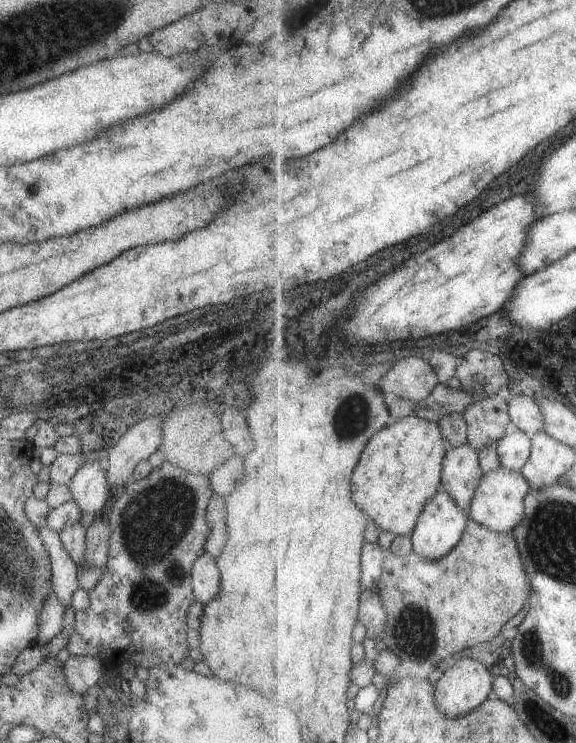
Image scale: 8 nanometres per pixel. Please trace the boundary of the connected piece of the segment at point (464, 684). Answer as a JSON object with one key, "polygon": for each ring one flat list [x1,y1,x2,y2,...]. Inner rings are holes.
{"polygon":[[475,656,459,660,436,683,437,706,454,718,476,710,493,691,494,680]]}

